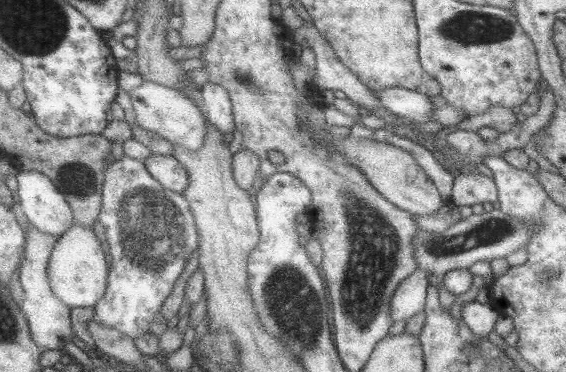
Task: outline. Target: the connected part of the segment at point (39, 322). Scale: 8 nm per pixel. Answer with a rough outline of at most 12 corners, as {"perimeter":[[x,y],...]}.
{"perimeter":[[26,227],[20,308],[33,341],[60,351],[72,307],[53,293],[49,260],[58,237]]}

